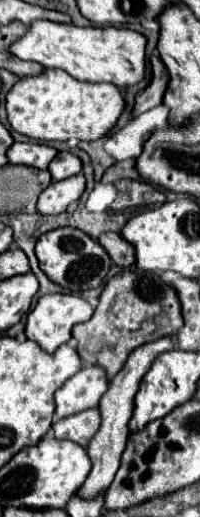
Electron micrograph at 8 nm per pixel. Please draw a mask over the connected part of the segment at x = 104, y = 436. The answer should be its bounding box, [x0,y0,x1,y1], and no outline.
[75,336,173,500]

